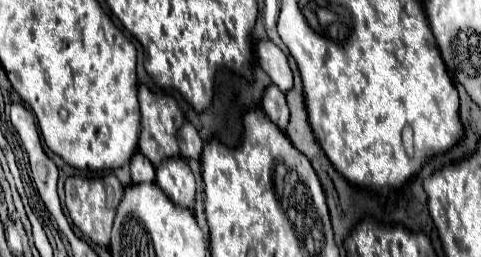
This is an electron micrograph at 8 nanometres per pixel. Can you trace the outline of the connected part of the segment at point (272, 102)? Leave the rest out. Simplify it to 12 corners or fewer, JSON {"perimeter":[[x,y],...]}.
{"perimeter":[[270,84],[262,96],[266,116],[286,130],[284,92]]}

